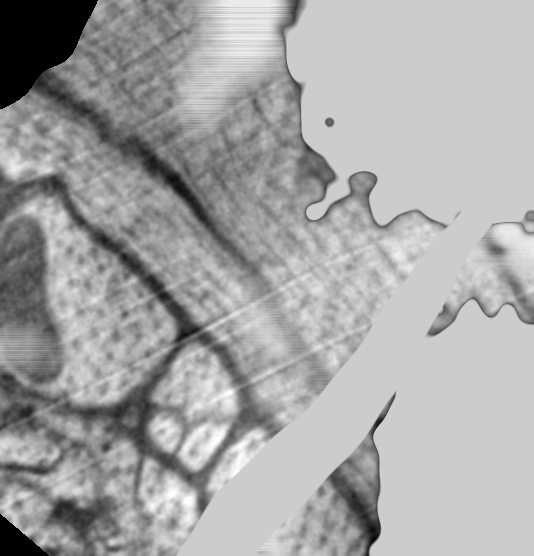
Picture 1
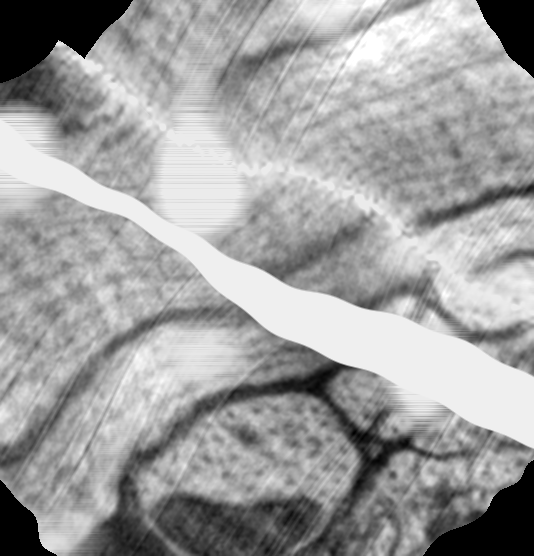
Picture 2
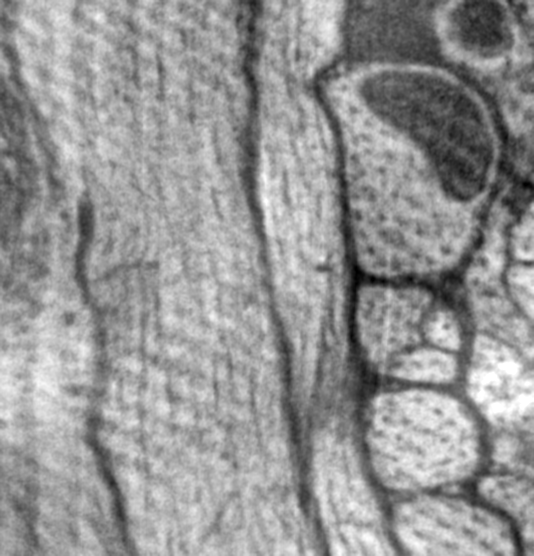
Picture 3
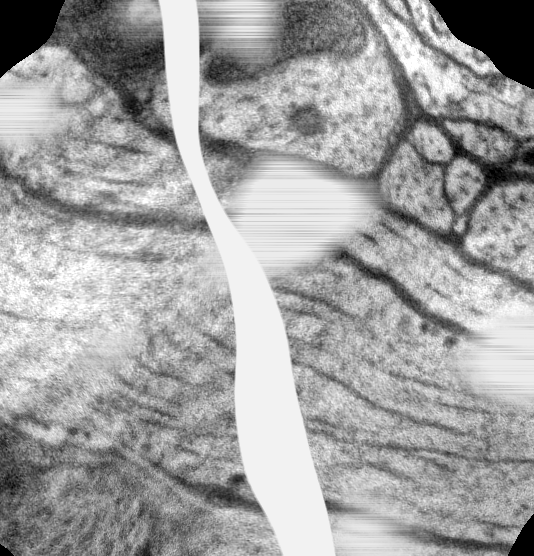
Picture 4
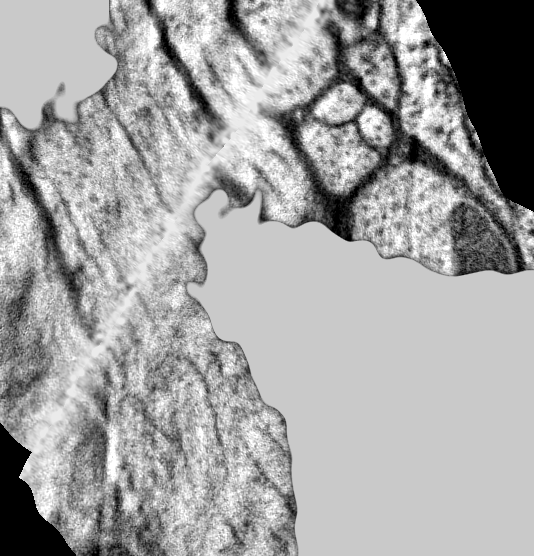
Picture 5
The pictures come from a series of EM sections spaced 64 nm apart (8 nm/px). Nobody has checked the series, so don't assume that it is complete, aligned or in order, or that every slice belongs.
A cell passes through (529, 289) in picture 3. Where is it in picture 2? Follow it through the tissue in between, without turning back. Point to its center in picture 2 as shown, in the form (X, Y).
(417, 525)

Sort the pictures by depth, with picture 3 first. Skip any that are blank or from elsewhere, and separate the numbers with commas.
3, 1, 2, 5, 4

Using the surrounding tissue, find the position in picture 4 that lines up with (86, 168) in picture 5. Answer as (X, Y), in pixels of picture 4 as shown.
(420, 467)

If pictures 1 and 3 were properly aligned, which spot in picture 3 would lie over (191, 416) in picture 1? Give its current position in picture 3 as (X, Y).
(417, 339)

